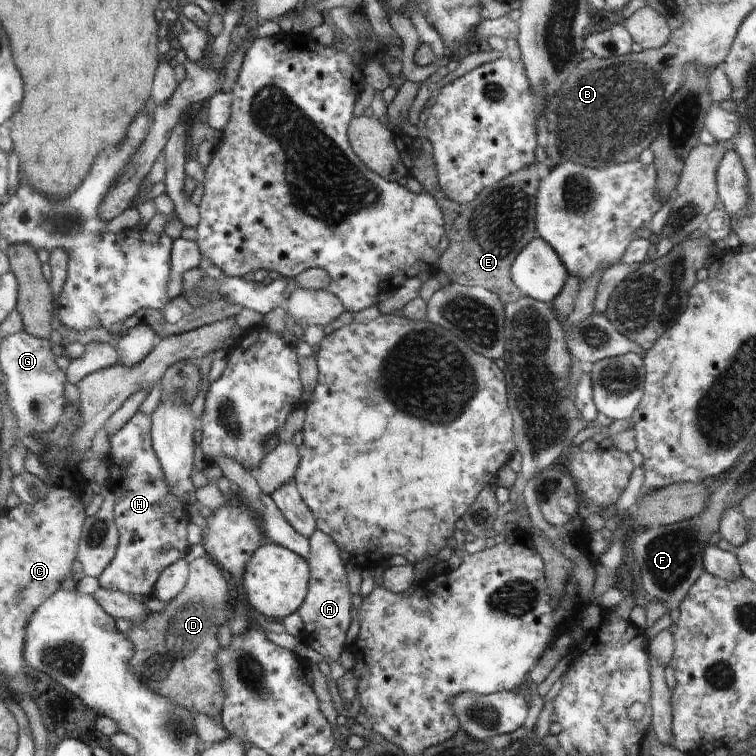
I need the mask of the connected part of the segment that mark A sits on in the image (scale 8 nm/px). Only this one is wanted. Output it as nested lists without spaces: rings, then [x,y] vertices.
[[[316,530],[309,536],[310,554],[305,558],[311,568],[310,590],[307,592],[306,601],[300,607],[298,614],[301,616],[305,629],[300,635],[303,643],[316,650],[326,663],[338,660],[354,632],[352,618],[350,618],[352,592],[347,581],[345,563],[340,556],[340,548],[331,536]]]

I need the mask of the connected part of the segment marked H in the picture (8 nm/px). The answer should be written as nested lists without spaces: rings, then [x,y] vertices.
[[[136,413],[109,436],[111,451],[105,460],[109,466],[105,487],[115,496],[119,543],[98,580],[104,588],[134,596],[151,596],[162,570],[180,560],[188,550],[186,524],[190,512],[168,484],[167,474],[155,454],[151,427],[151,416]]]

